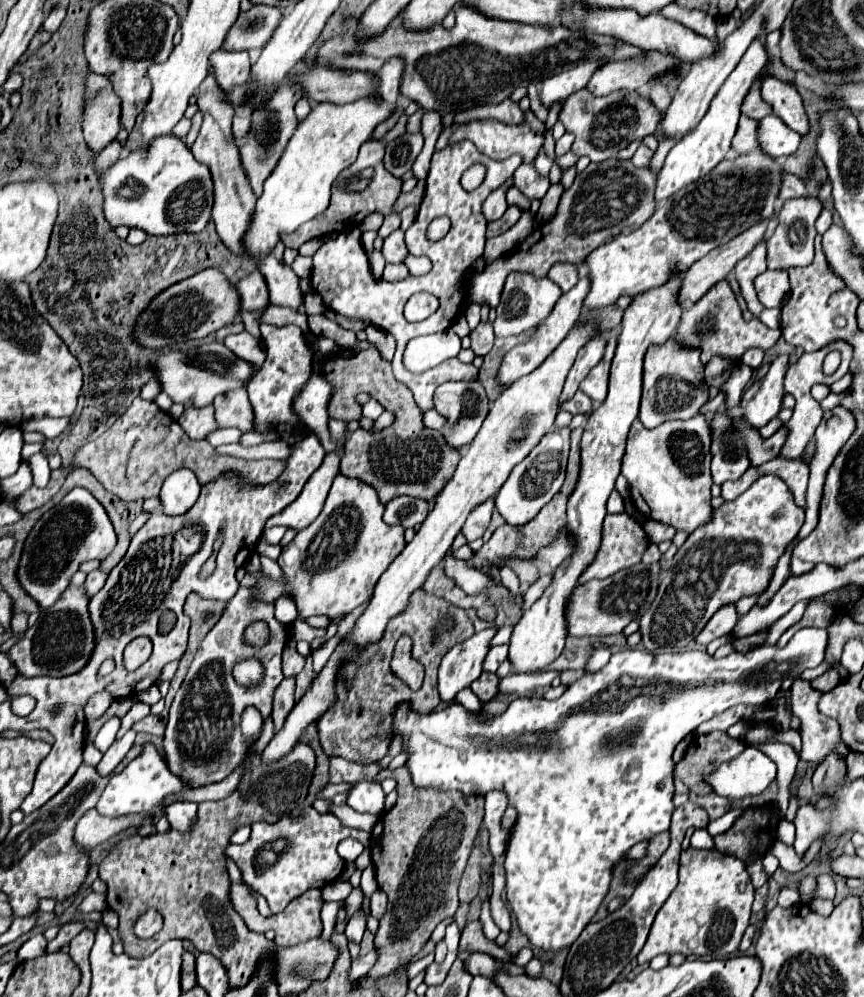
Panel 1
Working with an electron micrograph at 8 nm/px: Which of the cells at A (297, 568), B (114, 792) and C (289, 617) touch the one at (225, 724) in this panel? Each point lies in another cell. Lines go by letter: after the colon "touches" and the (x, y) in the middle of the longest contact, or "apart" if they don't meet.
A: touches (259, 600)
B: touches (173, 773)
C: touches (277, 619)

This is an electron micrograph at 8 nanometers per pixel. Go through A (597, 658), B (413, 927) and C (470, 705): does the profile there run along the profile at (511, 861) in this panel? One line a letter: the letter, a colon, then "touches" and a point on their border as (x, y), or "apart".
A: touches (600, 669)
B: touches (465, 795)
C: touches (466, 709)

